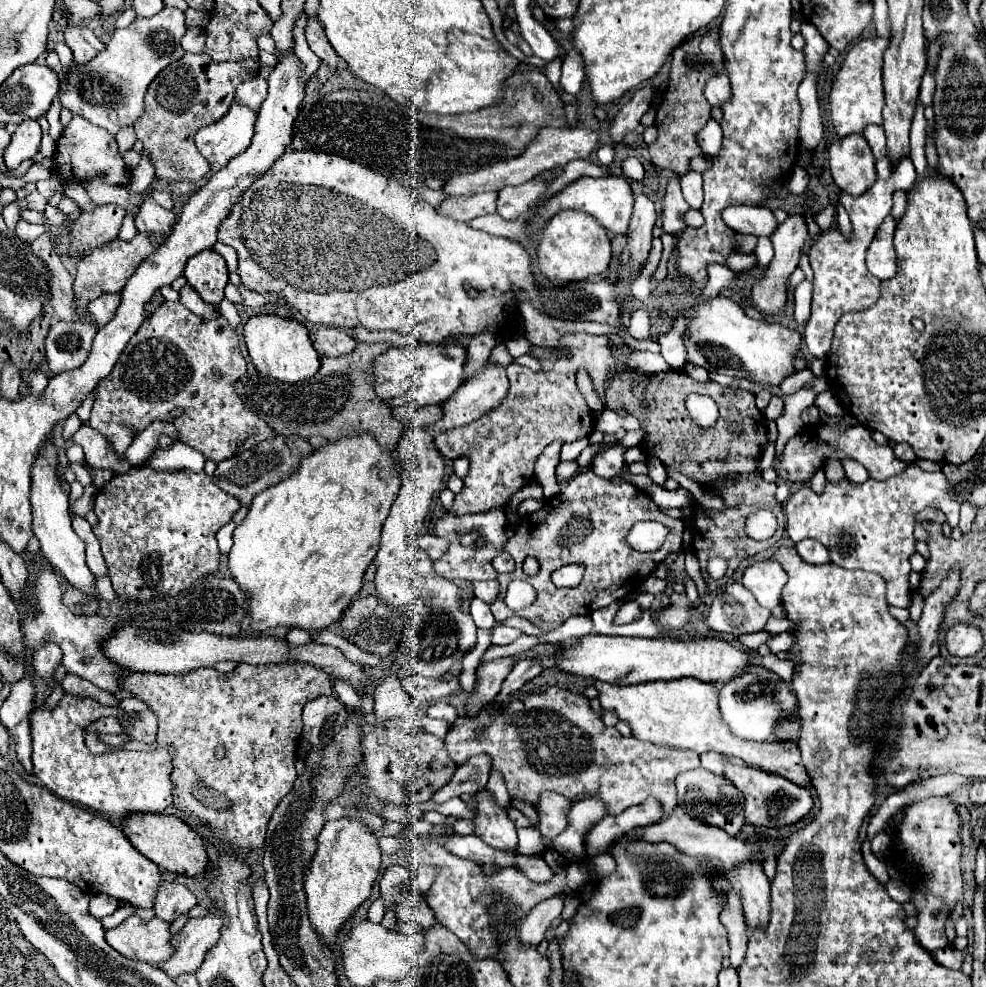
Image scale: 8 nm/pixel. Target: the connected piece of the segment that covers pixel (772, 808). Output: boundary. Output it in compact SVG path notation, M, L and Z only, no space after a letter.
M731 763L725 765L723 775L729 781L733 781L733 785L743 793L743 797L745 797L745 821L751 825L783 827L783 825L799 821L813 807L813 799L811 799L809 791L805 787L795 785L793 781L789 781L781 775L765 773L765 771L755 769L755 767L739 767L739 765L731 765Z

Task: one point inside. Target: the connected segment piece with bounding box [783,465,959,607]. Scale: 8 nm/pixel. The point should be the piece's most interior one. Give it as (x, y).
(869, 525)

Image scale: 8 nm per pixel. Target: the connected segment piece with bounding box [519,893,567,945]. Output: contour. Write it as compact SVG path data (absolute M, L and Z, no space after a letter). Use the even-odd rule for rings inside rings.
M559 893L553 895L541 903L537 903L527 917L521 921L519 929L521 929L521 941L525 941L525 945L539 945L543 939L543 933L547 931L549 923L557 917L561 917L563 911L563 903L567 899L567 893Z

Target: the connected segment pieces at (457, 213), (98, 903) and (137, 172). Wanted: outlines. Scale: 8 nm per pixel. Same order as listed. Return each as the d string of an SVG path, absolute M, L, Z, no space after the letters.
M497 191L447 197L441 203L439 211L453 217L453 219L457 219L457 221L471 221L479 215L495 213L495 201L497 201Z
M105 893L91 895L89 913L93 913L93 917L97 917L97 919L103 919L105 915L111 915L117 907L119 907L119 901L109 897L109 895L105 895Z
M143 153L137 169L131 171L131 179L129 179L125 189L129 193L143 193L151 181L153 181L153 167L149 165L149 157L145 157L145 153Z

